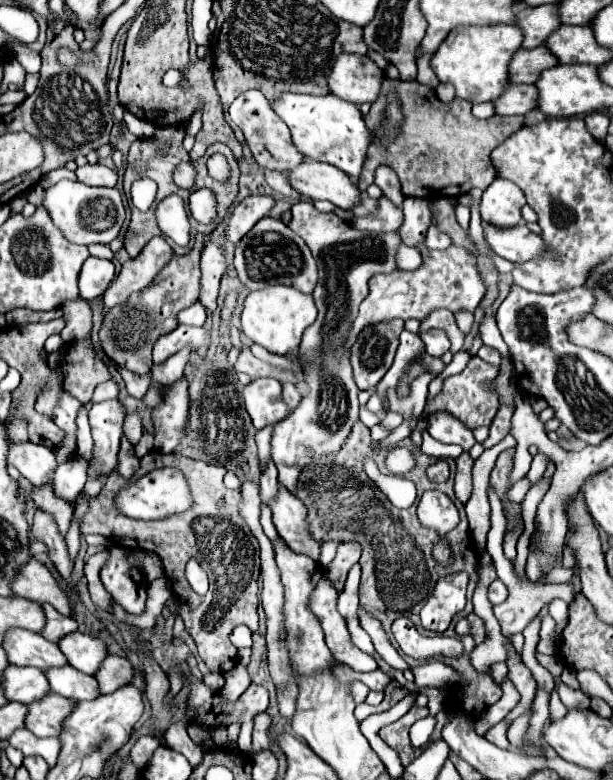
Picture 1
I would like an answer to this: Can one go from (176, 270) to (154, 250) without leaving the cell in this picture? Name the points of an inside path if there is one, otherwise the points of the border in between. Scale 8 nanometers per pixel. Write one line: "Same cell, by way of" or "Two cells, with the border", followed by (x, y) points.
Two cells, with the border (105, 313), (108, 313), (109, 309), (116, 306), (126, 304), (132, 294), (149, 286), (155, 280), (158, 272), (169, 263), (175, 254)

